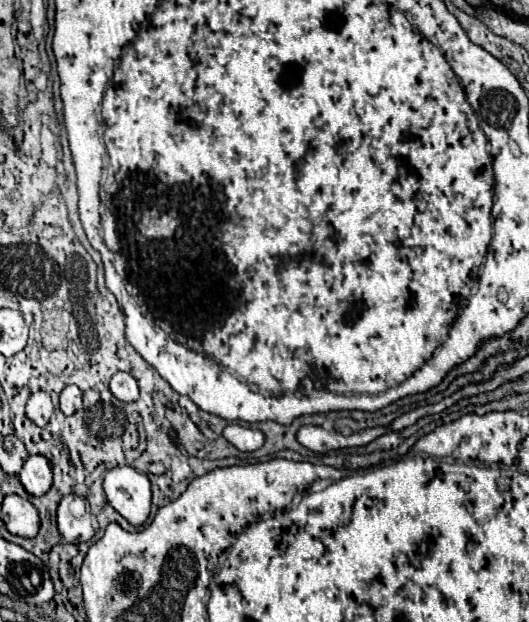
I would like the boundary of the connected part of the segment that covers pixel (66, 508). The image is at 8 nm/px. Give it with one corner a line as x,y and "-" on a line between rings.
66,496
62,498
60,506
58,506
58,530
64,536
66,542
88,542
94,534
96,534
96,526
94,526
94,518
90,514
90,508
86,506
84,516
76,518
70,512
70,504
76,496

